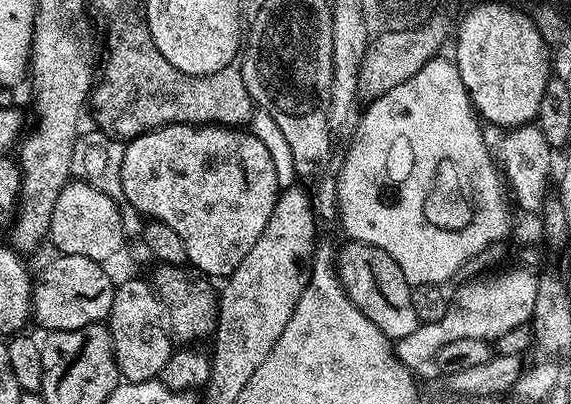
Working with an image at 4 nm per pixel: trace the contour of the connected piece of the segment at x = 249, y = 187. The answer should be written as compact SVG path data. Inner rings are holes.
M166 125L164 129L130 138L125 145L120 177L126 204L144 213L144 218L173 227L181 235L181 243L185 243L188 262L195 264L200 274L208 273L203 274L208 278L230 277L241 259L249 255L253 243L265 231L265 223L269 223L269 215L273 215L275 200L281 192L268 148L253 132L243 131L221 125Z

